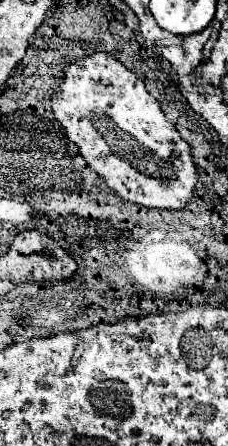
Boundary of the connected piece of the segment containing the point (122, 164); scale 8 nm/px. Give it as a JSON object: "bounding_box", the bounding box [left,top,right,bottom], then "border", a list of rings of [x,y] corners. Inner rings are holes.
{"bounding_box":[50,53,198,207],"border":[[[92,53],[70,63],[62,73],[62,83],[50,95],[50,111],[114,195],[142,207],[186,207],[198,183],[190,145],[168,125],[144,83],[116,57]]]}

